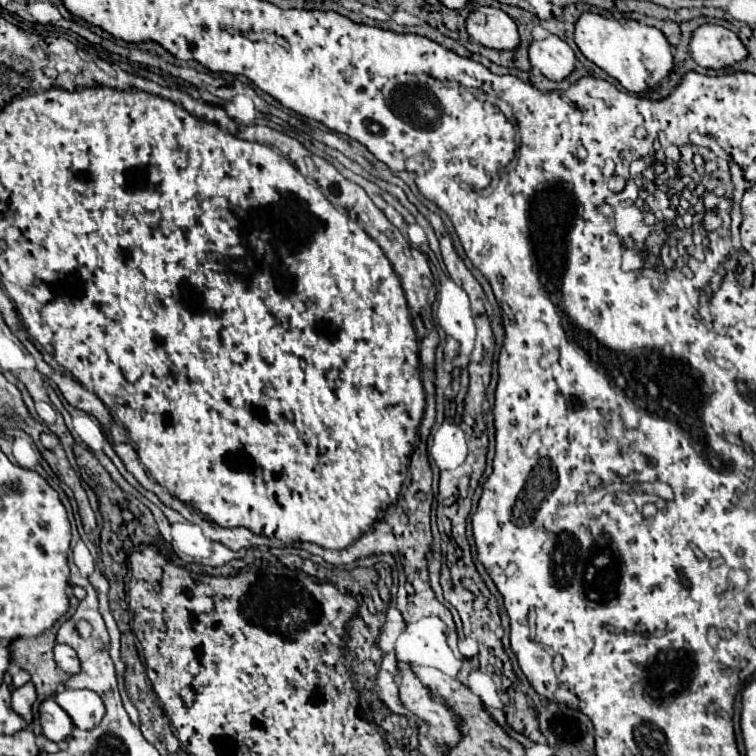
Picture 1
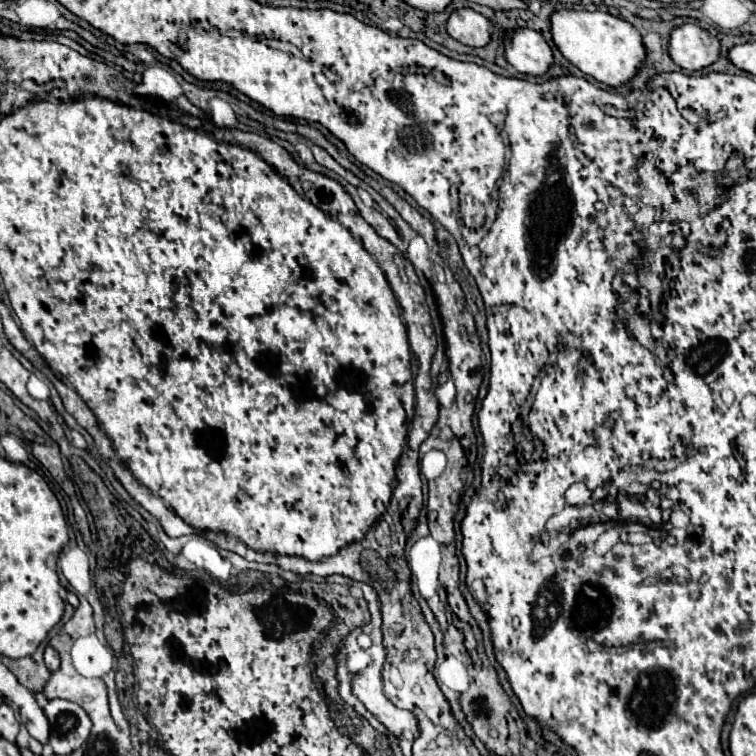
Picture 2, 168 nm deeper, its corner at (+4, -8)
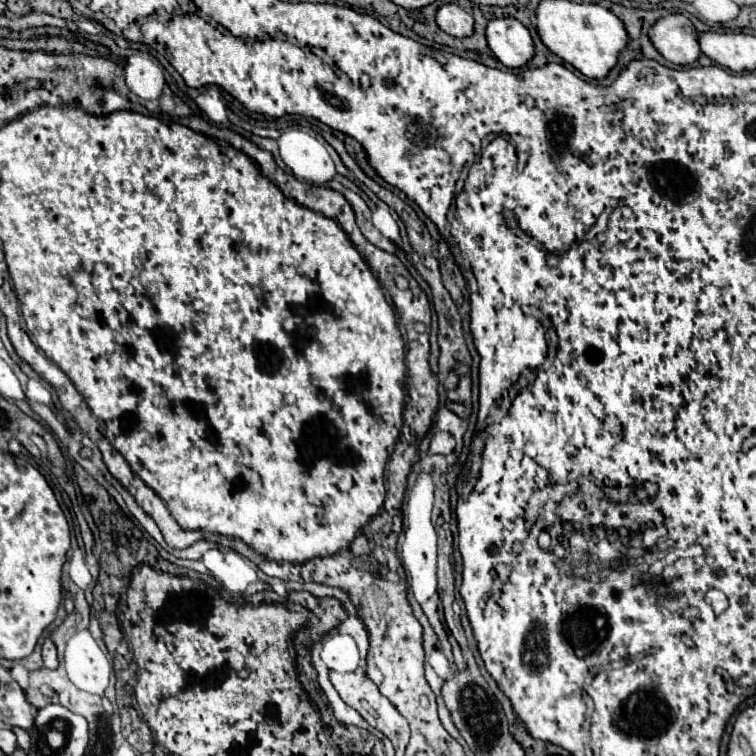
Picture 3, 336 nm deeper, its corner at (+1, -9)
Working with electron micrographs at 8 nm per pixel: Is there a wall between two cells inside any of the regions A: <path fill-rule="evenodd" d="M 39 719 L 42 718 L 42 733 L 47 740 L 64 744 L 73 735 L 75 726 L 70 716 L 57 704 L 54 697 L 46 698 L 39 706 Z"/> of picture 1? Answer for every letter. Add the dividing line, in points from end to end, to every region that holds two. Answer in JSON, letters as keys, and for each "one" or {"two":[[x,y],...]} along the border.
{"A":"one"}

